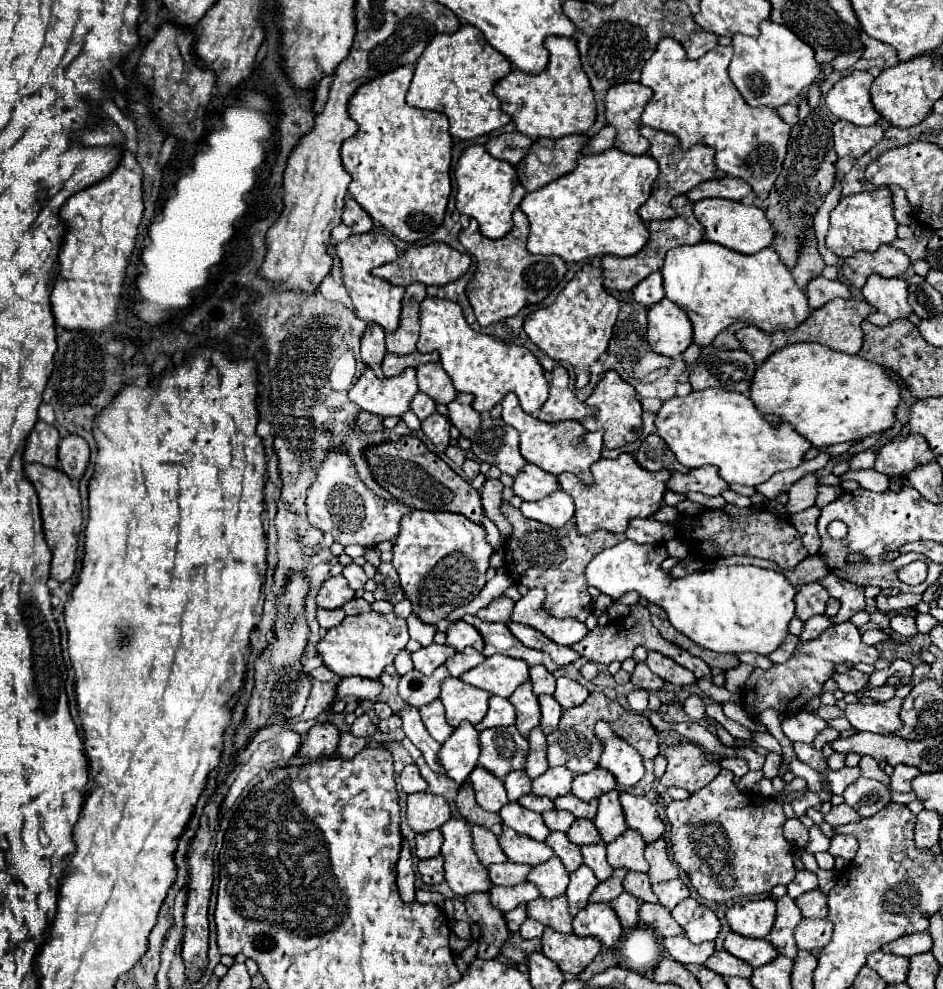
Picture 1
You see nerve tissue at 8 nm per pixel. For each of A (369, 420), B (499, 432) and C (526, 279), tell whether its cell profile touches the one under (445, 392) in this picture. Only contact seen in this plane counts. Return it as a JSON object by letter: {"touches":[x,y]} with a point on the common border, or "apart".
{"A":"apart","B":"apart","C":"apart"}

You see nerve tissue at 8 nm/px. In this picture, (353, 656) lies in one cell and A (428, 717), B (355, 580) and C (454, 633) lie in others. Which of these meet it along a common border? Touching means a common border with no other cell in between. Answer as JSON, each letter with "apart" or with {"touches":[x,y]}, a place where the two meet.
{"A":"apart","B":"apart","C":"apart"}

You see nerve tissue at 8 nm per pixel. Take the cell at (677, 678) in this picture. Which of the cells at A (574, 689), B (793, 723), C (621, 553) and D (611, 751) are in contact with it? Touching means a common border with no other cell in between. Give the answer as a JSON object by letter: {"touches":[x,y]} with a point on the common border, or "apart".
{"A":"apart","B":"apart","C":"apart","D":"apart"}

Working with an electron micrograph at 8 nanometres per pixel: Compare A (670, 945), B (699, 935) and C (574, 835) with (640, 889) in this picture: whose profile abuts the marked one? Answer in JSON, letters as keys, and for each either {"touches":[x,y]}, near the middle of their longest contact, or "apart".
{"A":"apart","B":"apart","C":"apart"}

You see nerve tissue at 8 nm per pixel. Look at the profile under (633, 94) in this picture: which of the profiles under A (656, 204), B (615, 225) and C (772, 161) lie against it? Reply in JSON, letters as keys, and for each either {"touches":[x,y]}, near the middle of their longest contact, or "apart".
{"A":{"touches":[645,138]},"B":{"touches":[628,152]},"C":{"touches":[648,102]}}

